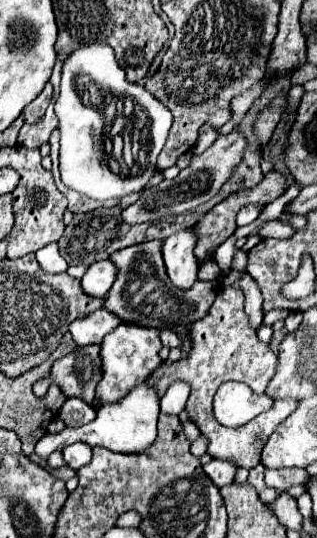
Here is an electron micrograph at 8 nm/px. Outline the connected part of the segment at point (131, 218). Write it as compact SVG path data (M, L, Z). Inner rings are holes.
M238 131L220 135L212 143L212 147L208 147L200 155L194 155L190 159L190 165L186 169L182 169L176 179L162 179L158 185L144 189L140 193L138 201L122 211L122 221L128 225L138 225L138 223L156 221L156 219L162 219L168 215L180 215L186 211L194 211L198 205L204 205L218 193L218 189L228 181L234 167L242 161L244 145L246 145L244 137Z

